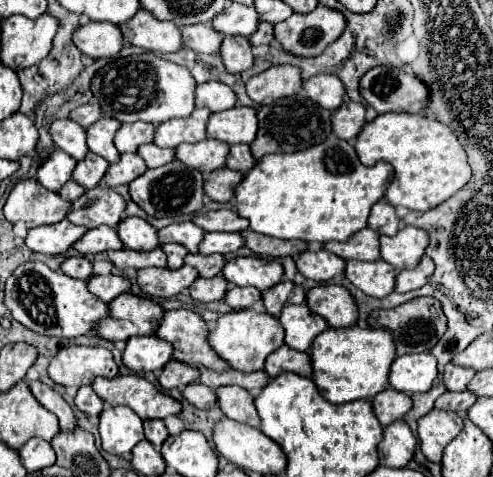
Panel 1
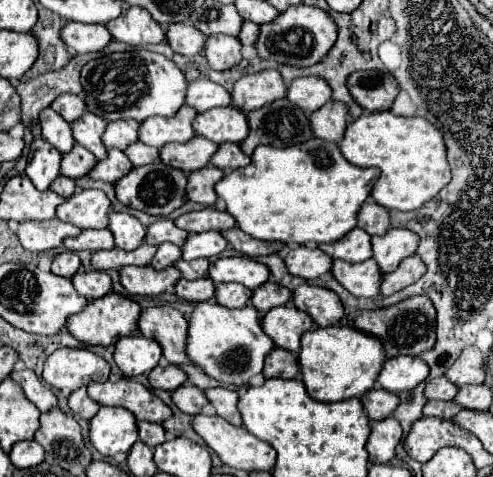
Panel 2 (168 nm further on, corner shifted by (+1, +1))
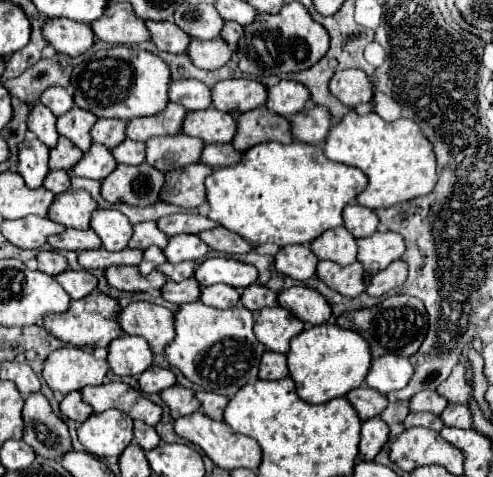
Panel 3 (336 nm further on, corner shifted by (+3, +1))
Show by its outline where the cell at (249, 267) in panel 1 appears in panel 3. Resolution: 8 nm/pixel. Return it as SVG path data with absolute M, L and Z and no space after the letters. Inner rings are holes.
M220 257L220 259L206 259L196 267L194 277L200 285L208 287L214 283L228 283L236 289L246 289L248 285L258 281L258 269L254 265Z

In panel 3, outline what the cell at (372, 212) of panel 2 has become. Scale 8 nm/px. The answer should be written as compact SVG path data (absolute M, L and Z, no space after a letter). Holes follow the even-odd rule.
M350 203L344 207L344 227L348 231L352 231L354 237L368 237L368 235L374 235L378 231L378 215L372 211L372 209L366 209L362 207L360 203Z

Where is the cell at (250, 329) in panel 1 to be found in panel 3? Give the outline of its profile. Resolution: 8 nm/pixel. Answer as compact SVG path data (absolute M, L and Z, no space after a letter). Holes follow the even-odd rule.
M200 301L180 305L180 311L176 313L176 337L166 347L164 357L168 363L178 367L192 383L202 385L204 389L212 389L220 395L232 397L240 387L258 379L258 367L260 367L262 353L264 353L264 345L256 339L252 327L254 327L254 315L246 307L236 307L236 309L224 311L224 309L208 307Z

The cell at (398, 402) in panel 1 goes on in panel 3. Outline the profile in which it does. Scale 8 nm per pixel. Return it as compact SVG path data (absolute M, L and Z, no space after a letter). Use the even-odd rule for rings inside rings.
M358 387L358 389L350 391L346 397L362 421L378 417L380 411L384 411L384 407L388 405L386 395L382 395L376 389L370 389L370 387Z

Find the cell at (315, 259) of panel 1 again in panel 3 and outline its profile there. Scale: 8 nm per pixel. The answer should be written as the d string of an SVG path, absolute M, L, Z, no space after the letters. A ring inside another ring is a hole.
M308 245L282 247L282 251L274 259L274 269L298 281L306 281L316 273L318 257L310 251Z

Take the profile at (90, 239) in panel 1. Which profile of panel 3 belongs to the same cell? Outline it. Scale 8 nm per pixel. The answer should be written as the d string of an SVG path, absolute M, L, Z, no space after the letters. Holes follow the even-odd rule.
M66 229L66 231L60 233L60 235L52 235L52 237L48 239L48 243L50 243L54 249L70 249L70 251L100 249L100 247L102 247L100 237L98 237L92 229L86 229L86 231Z

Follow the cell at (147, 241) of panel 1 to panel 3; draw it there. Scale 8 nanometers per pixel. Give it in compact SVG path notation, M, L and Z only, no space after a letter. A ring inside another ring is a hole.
M98 209L92 215L90 227L98 233L102 239L102 245L108 251L122 251L128 247L128 241L132 237L132 223L128 217L116 209Z

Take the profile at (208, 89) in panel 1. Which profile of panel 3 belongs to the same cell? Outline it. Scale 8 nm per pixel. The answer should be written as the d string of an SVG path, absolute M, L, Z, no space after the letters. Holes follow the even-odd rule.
M180 79L170 83L170 101L182 105L188 111L208 109L212 105L210 89L198 79Z

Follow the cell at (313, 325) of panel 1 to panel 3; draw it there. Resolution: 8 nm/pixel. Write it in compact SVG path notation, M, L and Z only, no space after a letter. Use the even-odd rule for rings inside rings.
M266 307L258 313L254 333L266 349L276 353L288 353L290 341L304 329L304 321L296 319L284 307Z

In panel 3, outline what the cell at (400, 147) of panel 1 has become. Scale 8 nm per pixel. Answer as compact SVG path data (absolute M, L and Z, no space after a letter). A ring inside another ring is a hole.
M348 111L344 119L332 127L332 131L326 137L324 153L328 159L358 167L368 177L368 187L364 193L356 197L356 201L368 209L380 209L380 207L396 207L400 203L406 203L410 199L428 195L436 185L436 153L432 151L432 143L428 143L426 135L420 131L420 125L412 119L396 119L396 121L384 121L374 111L368 115L358 115L356 111Z

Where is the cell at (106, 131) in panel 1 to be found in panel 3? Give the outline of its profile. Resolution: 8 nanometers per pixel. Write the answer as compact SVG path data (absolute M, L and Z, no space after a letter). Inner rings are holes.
M72 107L68 113L58 117L58 133L68 137L78 149L88 151L88 147L92 145L92 137L90 137L90 129L96 123L96 115L92 115L90 111L84 111L80 107Z

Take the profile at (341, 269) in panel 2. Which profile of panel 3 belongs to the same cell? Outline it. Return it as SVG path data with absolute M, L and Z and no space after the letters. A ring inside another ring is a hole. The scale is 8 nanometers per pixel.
M320 261L316 275L320 281L324 281L334 291L346 295L346 297L358 297L350 293L364 293L366 291L366 271L360 267L360 263L352 265L336 265L334 261Z

